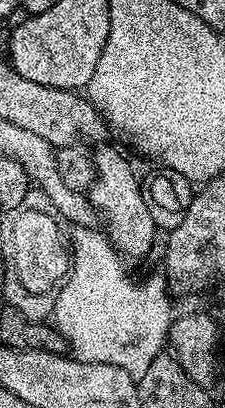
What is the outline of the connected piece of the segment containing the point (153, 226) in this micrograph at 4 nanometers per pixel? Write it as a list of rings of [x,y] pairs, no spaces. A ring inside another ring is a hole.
[[[101,149],[92,154],[92,159],[97,177],[88,189],[87,196],[103,225],[105,221],[104,228],[113,242],[113,248],[126,258],[147,256],[157,241],[159,230],[155,219],[151,219],[151,211],[147,211],[142,178],[137,178],[132,163],[117,149]]]

